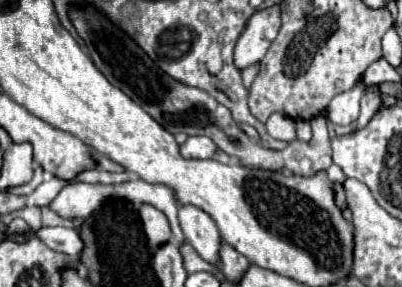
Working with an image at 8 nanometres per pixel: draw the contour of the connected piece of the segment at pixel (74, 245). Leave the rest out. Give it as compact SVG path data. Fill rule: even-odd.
M41 226L35 230L35 236L55 252L63 252L67 256L77 256L77 252L81 252L81 238L77 236L75 228Z

